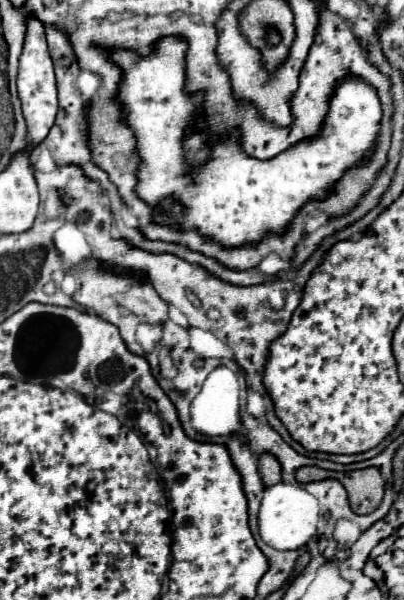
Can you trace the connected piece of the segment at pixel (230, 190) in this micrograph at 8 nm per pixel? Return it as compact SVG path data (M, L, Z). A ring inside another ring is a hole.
M167 37L159 43L159 51L151 57L139 59L131 51L115 51L113 59L123 67L123 83L121 83L121 93L119 99L127 111L127 123L135 131L137 137L137 151L141 157L141 167L139 167L139 183L137 183L137 195L147 201L149 205L159 203L167 195L175 195L181 199L185 207L185 223L183 227L195 227L203 235L213 237L215 241L223 243L225 247L237 247L245 243L255 243L259 241L267 231L277 231L281 233L287 223L293 219L297 209L309 201L309 199L323 199L325 191L351 167L355 165L361 157L369 155L373 149L373 141L379 131L379 119L381 119L381 105L377 99L377 91L355 79L347 77L337 89L335 95L331 97L331 107L329 115L325 119L323 131L317 139L301 141L293 149L281 153L279 157L271 161L257 161L247 157L239 143L235 133L229 141L217 143L213 151L209 153L209 163L195 171L191 177L185 175L183 167L183 149L181 149L181 139L183 139L183 129L189 121L193 121L201 95L185 95L183 93L183 81L185 81L185 51L187 45L185 41L179 41L175 37Z

